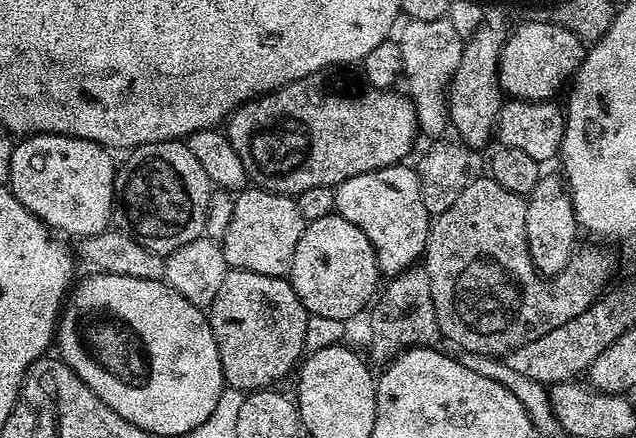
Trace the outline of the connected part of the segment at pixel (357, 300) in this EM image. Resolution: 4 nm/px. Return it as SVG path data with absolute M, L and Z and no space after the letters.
M337 213L307 223L300 245L296 245L288 278L306 310L322 319L350 319L362 310L363 314L380 287L372 241L352 221L344 221Z

